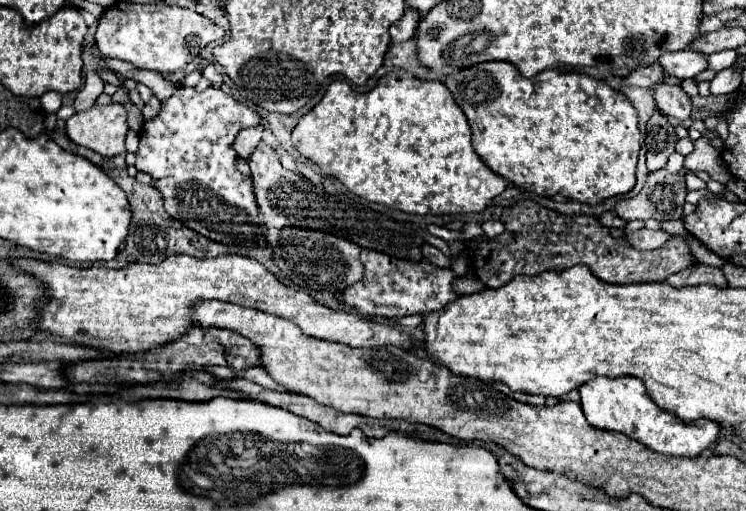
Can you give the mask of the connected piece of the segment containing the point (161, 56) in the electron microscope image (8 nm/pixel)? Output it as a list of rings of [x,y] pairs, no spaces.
[[[119,1],[111,5],[99,19],[95,43],[103,55],[129,61],[139,69],[175,73],[185,69],[185,65],[191,63],[205,45],[223,39],[223,35],[225,31],[219,25],[191,9],[171,7],[163,1],[145,5]]]

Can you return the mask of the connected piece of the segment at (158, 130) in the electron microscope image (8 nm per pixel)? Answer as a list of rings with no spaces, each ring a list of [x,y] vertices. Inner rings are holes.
[[[177,87],[175,93],[161,101],[161,111],[151,121],[145,121],[141,127],[141,141],[135,153],[135,167],[151,175],[153,187],[161,193],[163,205],[169,217],[175,217],[191,231],[201,233],[203,237],[223,243],[223,245],[239,245],[239,247],[265,247],[267,237],[263,231],[263,217],[259,213],[259,205],[255,201],[251,177],[243,175],[237,169],[237,161],[241,159],[233,149],[233,141],[241,129],[263,125],[261,115],[237,103],[231,95],[225,95],[219,87],[209,87],[205,91],[195,91],[193,87]]]

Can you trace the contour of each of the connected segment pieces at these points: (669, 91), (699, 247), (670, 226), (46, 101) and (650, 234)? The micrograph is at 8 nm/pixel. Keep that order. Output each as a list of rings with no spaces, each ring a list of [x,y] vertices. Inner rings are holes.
[[[659,83],[653,89],[653,97],[655,97],[655,103],[661,109],[661,113],[675,117],[677,121],[685,121],[691,117],[691,109],[693,109],[691,99],[679,85]]]
[[[685,239],[685,243],[691,247],[691,253],[695,255],[695,259],[701,264],[715,265],[715,267],[723,267],[725,265],[725,259],[721,259],[719,255],[715,255],[712,251],[709,251],[703,243],[699,243],[697,239]]]
[[[679,219],[679,221],[663,221],[661,227],[663,227],[667,233],[671,233],[673,237],[687,237],[687,231],[685,231],[681,219]]]
[[[45,93],[41,97],[41,105],[43,105],[43,109],[47,113],[57,113],[57,109],[61,107],[61,95],[57,95],[57,93]]]
[[[639,229],[639,231],[635,231],[635,233],[627,233],[627,241],[629,241],[629,245],[635,247],[635,249],[643,249],[643,251],[657,249],[657,247],[661,247],[667,239],[669,239],[669,235],[663,233],[661,229],[659,229],[659,231]]]

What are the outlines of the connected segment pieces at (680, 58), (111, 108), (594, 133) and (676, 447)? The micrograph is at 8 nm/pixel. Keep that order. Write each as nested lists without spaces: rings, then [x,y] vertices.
[[[691,49],[663,53],[663,57],[659,57],[659,63],[667,75],[675,75],[681,79],[697,77],[701,71],[707,69],[707,57],[703,57],[701,53],[695,53]]]
[[[111,103],[111,105],[93,105],[87,111],[75,113],[73,117],[67,119],[67,137],[77,143],[83,145],[103,157],[115,157],[119,153],[125,151],[125,135],[127,135],[129,127],[127,127],[127,111],[123,105]]]
[[[489,61],[489,63],[473,65],[469,69],[461,69],[461,71],[453,73],[453,75],[447,75],[445,85],[453,93],[457,105],[463,109],[463,113],[469,119],[469,125],[473,129],[473,149],[475,149],[475,153],[483,161],[487,161],[487,167],[491,167],[493,173],[509,179],[513,185],[517,185],[517,187],[521,187],[525,191],[543,195],[543,197],[551,197],[551,195],[559,193],[559,195],[563,195],[567,199],[573,199],[573,201],[579,201],[579,203],[587,203],[587,205],[597,205],[597,203],[601,203],[601,201],[605,201],[609,197],[623,195],[623,193],[629,193],[633,189],[633,185],[635,185],[635,165],[637,165],[637,155],[639,155],[637,111],[635,111],[631,101],[621,91],[611,89],[605,81],[599,81],[595,77],[587,77],[583,73],[577,73],[577,71],[569,71],[567,73],[567,71],[559,71],[559,69],[545,69],[535,79],[525,79],[511,63]]]
[[[595,377],[579,387],[579,395],[581,395],[581,409],[589,425],[603,431],[625,433],[627,437],[643,443],[651,451],[657,451],[663,455],[695,457],[707,445],[717,441],[717,433],[721,429],[717,423],[709,419],[699,419],[693,423],[675,419],[673,413],[655,405],[655,401],[647,395],[643,383],[635,377],[617,377],[617,379]]]

